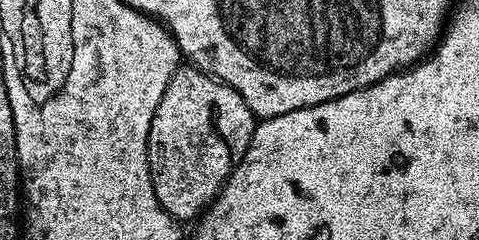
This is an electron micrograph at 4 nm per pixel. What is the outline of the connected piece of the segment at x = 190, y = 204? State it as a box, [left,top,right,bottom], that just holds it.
[148,66,241,223]

